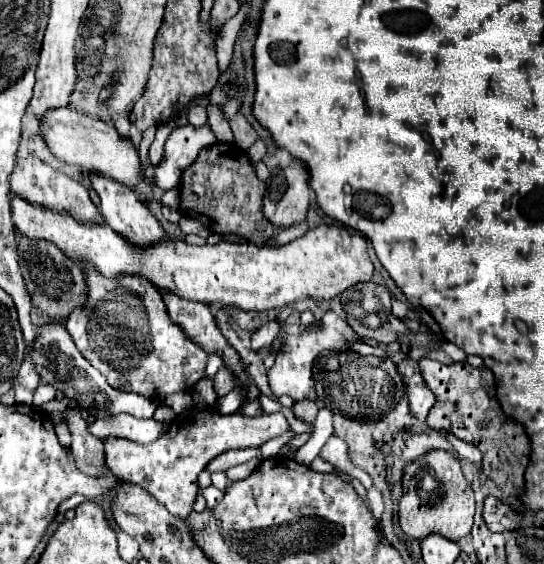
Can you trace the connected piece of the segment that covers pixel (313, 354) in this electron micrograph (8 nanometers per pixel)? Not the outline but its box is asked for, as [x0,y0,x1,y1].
[267,310,359,402]

